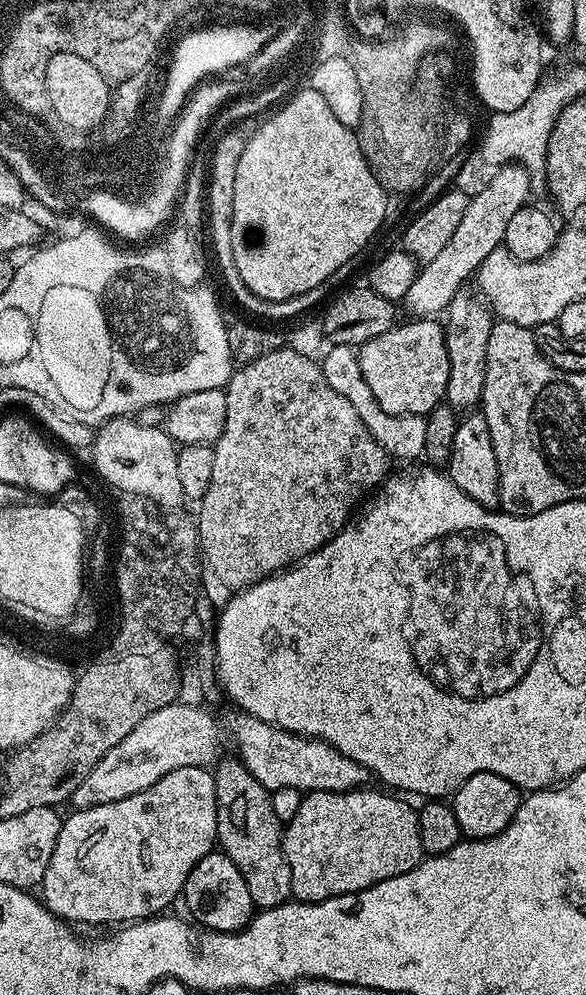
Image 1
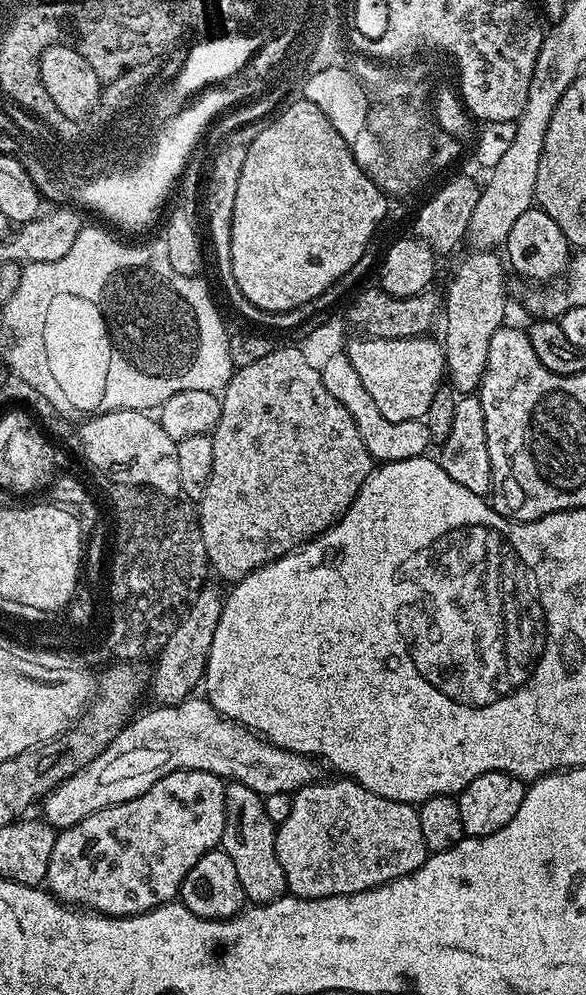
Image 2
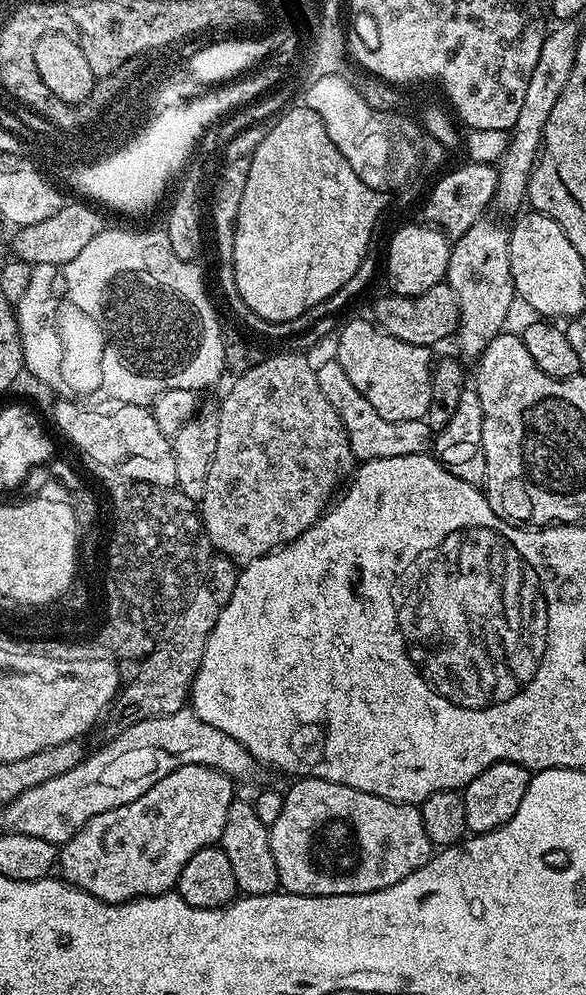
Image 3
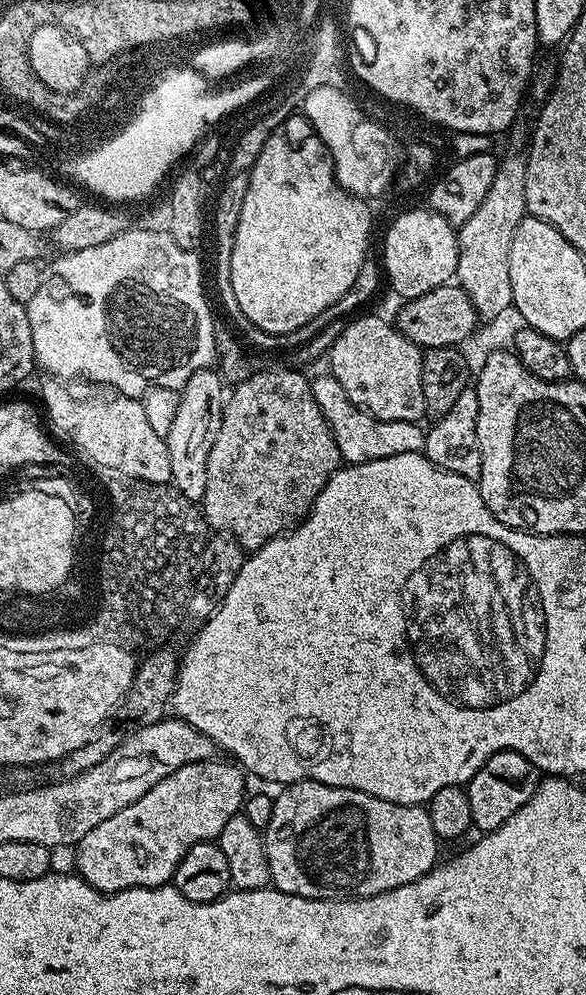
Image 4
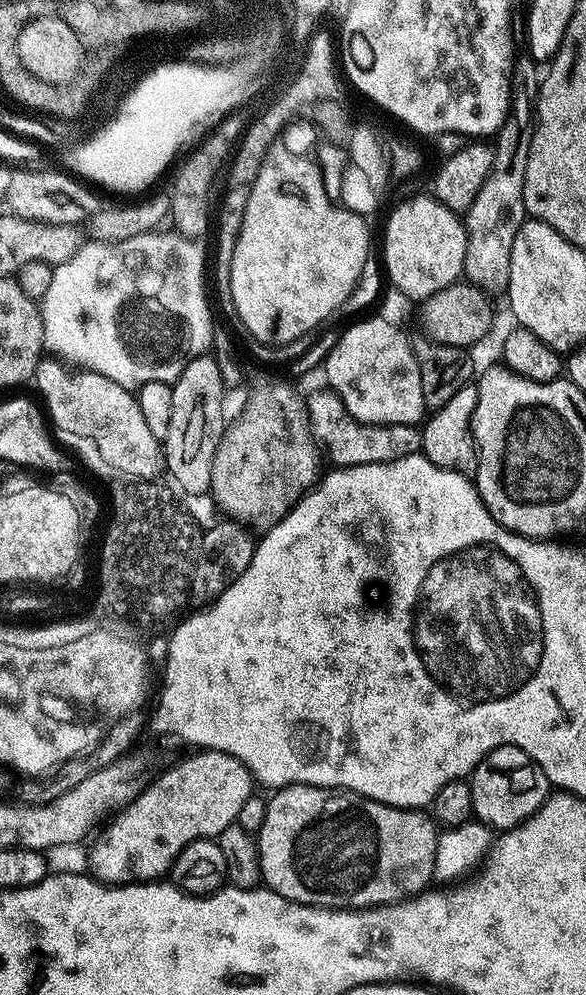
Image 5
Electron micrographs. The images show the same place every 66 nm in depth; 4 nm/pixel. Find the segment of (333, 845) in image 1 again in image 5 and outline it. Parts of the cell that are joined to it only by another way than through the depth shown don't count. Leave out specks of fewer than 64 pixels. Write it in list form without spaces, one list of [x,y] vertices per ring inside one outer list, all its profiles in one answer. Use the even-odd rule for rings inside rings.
[[[290,784],[286,788],[273,791],[267,797],[268,809],[258,833],[260,850],[260,874],[263,883],[273,892],[282,894],[282,898],[293,900],[299,904],[311,904],[314,908],[351,908],[363,910],[379,908],[381,904],[399,904],[427,889],[433,883],[436,867],[436,837],[438,825],[427,811],[414,808],[395,808],[377,800],[360,796],[357,792],[349,792],[347,788],[319,788],[313,784]]]

